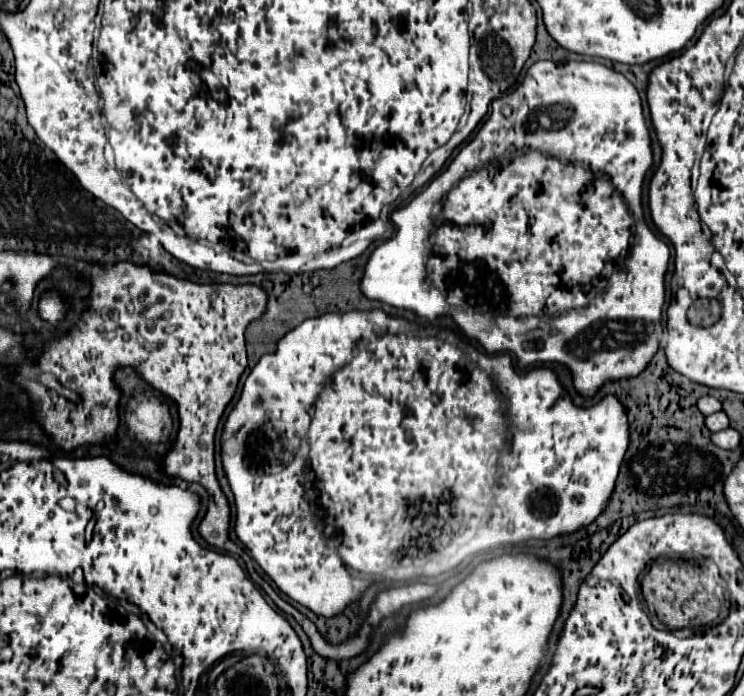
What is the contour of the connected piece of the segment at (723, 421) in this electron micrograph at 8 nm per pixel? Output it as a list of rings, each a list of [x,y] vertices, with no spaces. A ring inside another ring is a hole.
[[[716,412],[716,414],[712,414],[712,416],[706,416],[706,428],[710,430],[710,432],[718,432],[718,430],[724,430],[724,428],[728,428],[728,416],[724,414],[724,412]]]

